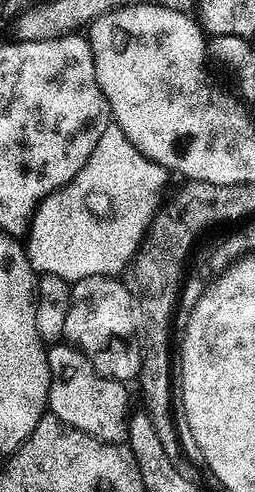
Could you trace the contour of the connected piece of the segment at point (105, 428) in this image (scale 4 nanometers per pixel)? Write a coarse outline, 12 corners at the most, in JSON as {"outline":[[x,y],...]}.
{"outline":[[73,345],[46,350],[48,409],[101,441],[126,441],[127,386]]}

